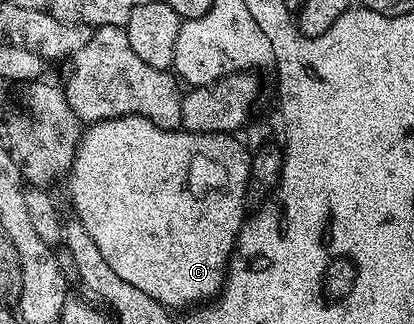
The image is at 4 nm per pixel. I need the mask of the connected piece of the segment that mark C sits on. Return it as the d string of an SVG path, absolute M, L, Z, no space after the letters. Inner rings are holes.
M127 114L121 118L107 118L101 122L93 122L80 135L72 167L66 178L68 192L72 196L72 206L76 209L75 219L86 228L86 232L90 232L94 245L98 247L98 252L102 252L106 264L110 264L110 268L114 268L115 274L122 276L122 280L134 284L134 288L146 292L146 296L158 300L166 307L196 308L215 299L216 295L224 289L228 261L232 259L232 249L236 247L238 232L244 227L246 217L244 204L246 205L249 201L247 182L250 150L247 150L236 138L239 137L232 134L196 134L194 131L183 128L167 130L158 123L146 120L137 114Z

